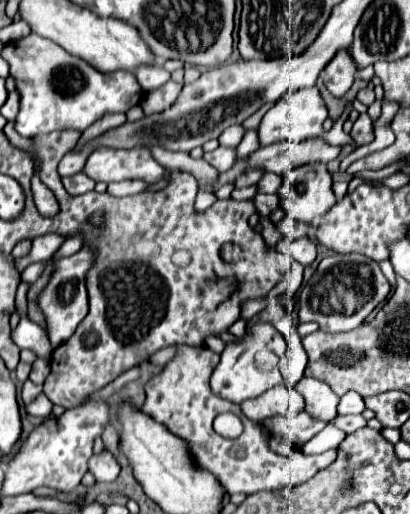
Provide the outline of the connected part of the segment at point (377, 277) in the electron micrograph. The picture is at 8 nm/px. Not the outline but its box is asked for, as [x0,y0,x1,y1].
[299,254,389,332]

